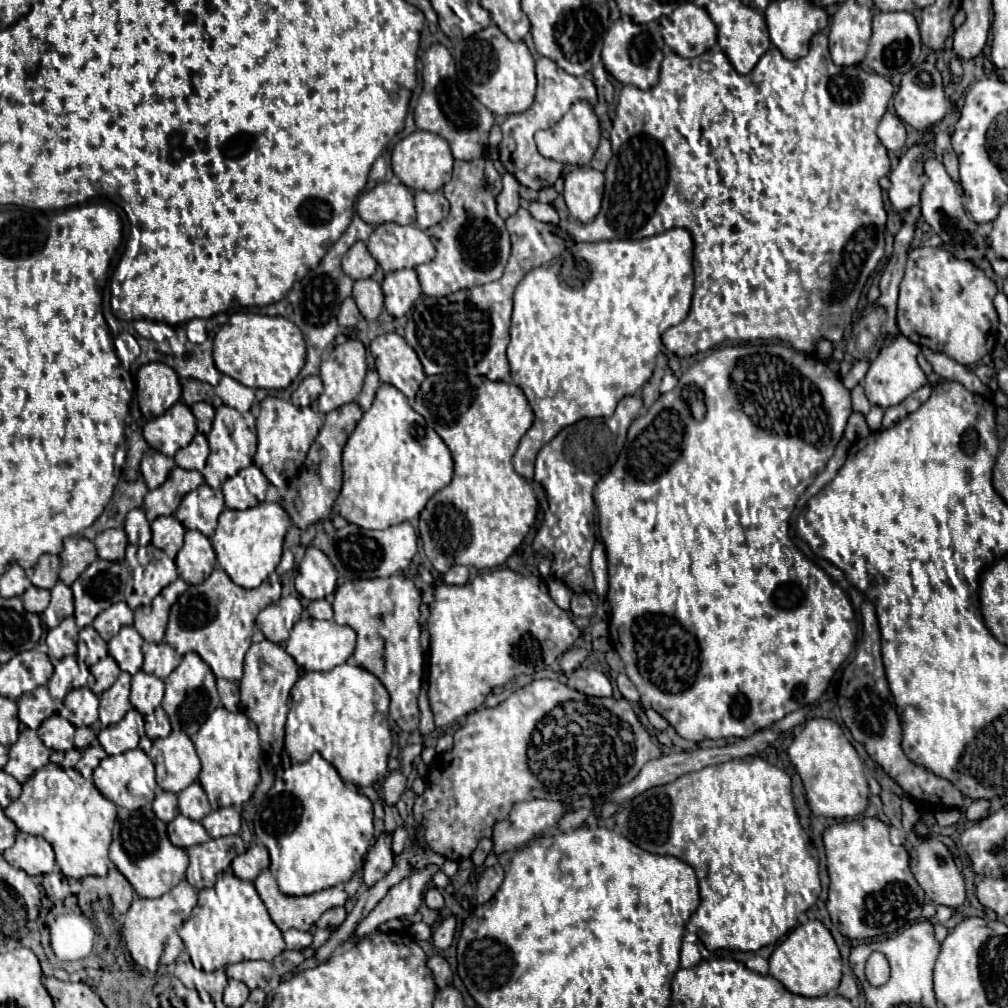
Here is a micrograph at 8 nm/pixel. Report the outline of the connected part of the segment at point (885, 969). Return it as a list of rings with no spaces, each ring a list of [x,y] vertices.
[[[873,953],[867,959],[865,975],[867,975],[867,981],[871,985],[875,985],[875,987],[887,983],[889,981],[889,963],[887,963],[887,957],[883,953]]]

